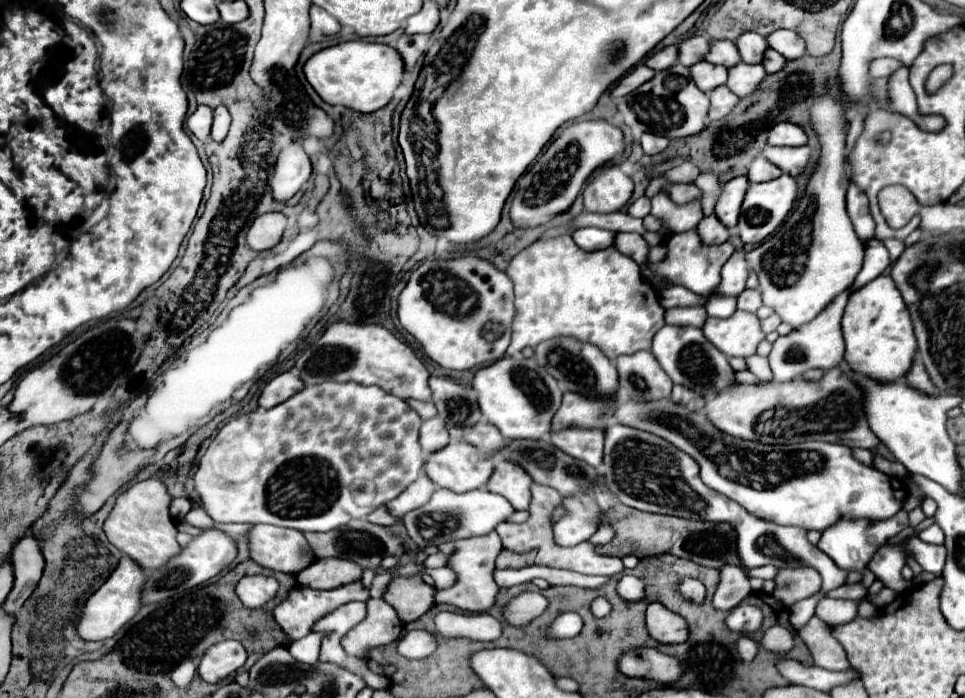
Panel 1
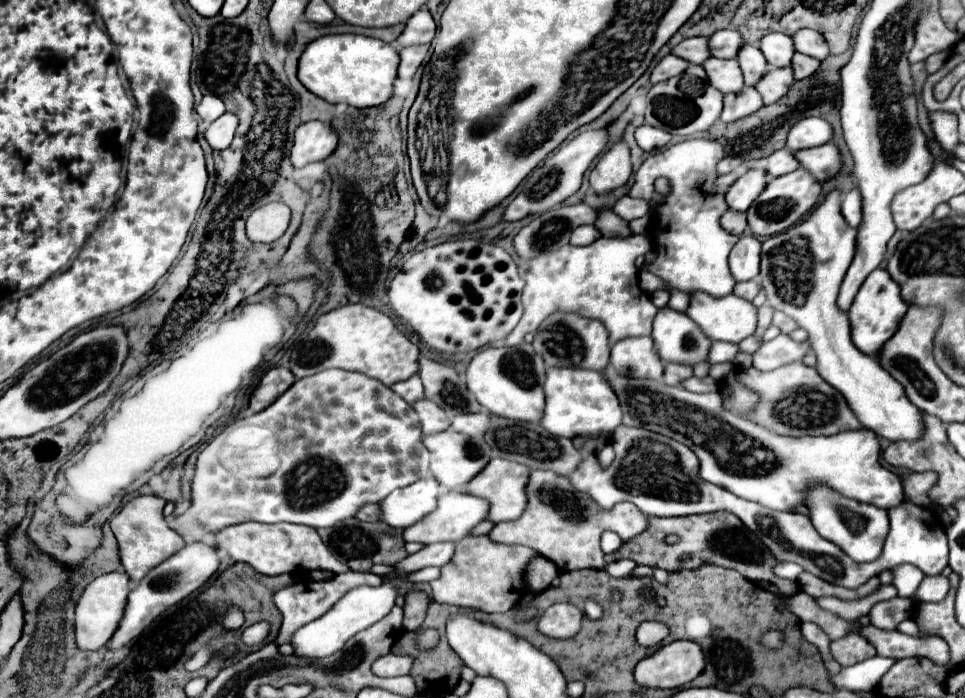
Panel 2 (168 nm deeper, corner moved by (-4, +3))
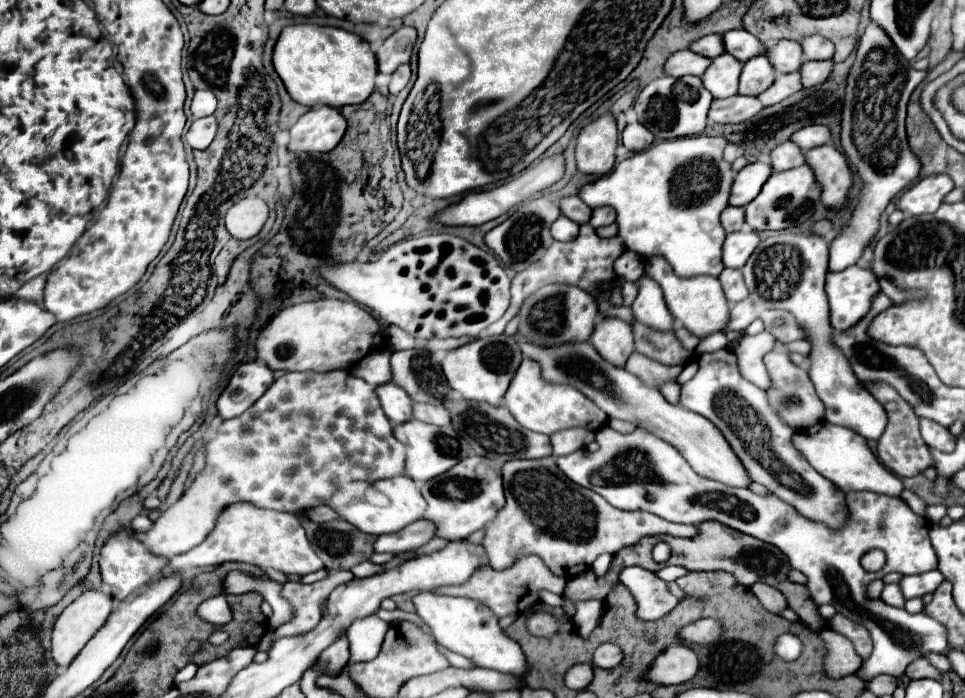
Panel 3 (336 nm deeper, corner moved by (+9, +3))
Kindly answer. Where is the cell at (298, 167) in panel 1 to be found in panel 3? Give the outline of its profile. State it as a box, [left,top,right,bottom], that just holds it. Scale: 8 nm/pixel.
[287,106,347,154]

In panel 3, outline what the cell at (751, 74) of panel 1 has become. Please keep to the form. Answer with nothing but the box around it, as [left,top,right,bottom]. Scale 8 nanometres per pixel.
[757,72,803,106]

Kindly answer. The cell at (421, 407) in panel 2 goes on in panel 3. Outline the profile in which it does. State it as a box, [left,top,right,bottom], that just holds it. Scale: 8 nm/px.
[375,384,413,424]

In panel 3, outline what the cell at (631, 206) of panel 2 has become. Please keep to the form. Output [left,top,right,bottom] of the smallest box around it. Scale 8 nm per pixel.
[591,206,617,228]

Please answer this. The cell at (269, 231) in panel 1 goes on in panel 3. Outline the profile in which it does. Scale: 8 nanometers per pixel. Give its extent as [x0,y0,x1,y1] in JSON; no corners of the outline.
[227,198,269,240]

